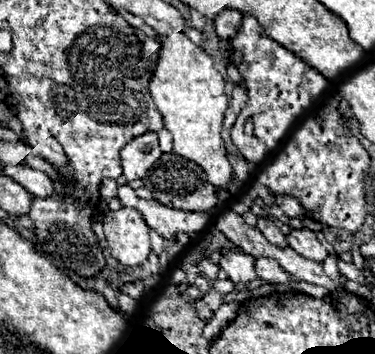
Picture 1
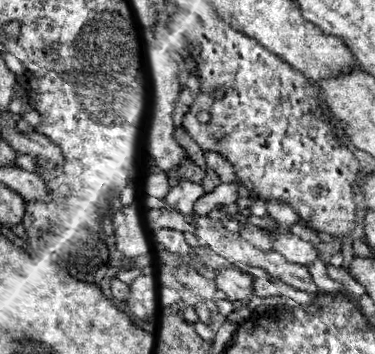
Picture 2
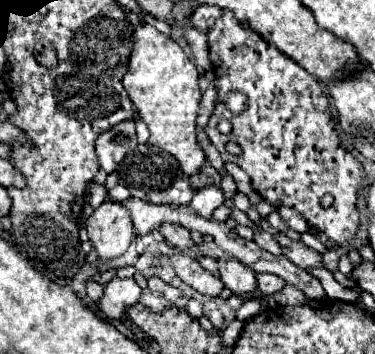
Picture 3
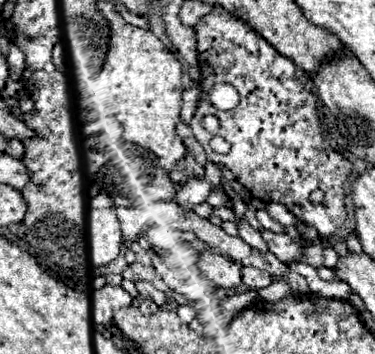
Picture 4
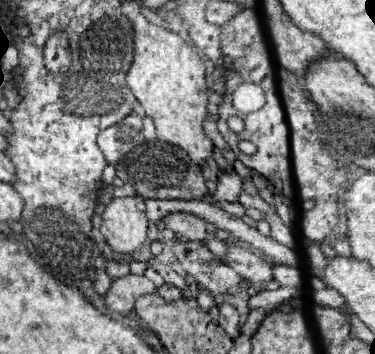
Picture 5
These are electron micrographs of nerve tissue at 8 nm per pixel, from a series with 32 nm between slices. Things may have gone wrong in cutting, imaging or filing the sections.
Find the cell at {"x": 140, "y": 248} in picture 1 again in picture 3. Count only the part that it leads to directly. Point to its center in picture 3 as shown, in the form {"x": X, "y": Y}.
{"x": 111, "y": 230}

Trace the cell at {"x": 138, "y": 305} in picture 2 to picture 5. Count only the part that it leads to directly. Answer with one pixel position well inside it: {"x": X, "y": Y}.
{"x": 121, "y": 298}

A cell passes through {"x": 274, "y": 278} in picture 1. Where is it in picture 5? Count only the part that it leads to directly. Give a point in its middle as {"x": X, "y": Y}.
{"x": 286, "y": 277}

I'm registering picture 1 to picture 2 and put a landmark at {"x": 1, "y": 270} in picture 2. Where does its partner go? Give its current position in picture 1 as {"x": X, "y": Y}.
{"x": 8, "y": 265}

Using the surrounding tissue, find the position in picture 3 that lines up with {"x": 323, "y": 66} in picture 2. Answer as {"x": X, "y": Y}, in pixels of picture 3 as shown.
{"x": 338, "y": 75}

